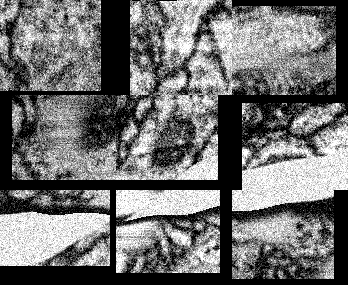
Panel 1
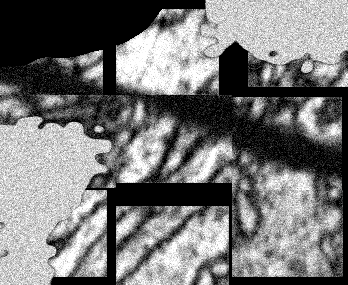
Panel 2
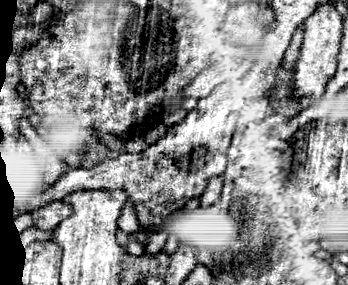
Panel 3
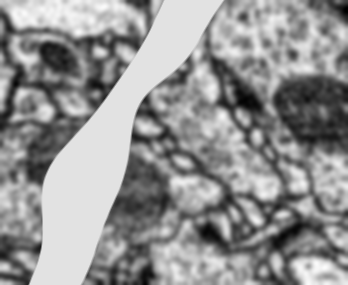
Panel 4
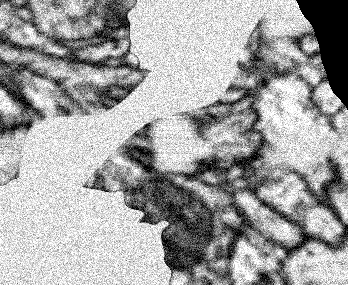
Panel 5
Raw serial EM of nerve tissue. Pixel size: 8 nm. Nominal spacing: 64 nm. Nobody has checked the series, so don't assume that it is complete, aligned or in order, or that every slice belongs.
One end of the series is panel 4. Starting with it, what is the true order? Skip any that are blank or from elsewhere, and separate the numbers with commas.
4, 3, 1, 5, 2

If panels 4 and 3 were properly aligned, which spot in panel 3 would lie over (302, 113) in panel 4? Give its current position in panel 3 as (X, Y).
(151, 68)

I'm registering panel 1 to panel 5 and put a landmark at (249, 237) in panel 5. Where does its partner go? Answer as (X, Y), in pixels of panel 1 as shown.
(331, 135)

